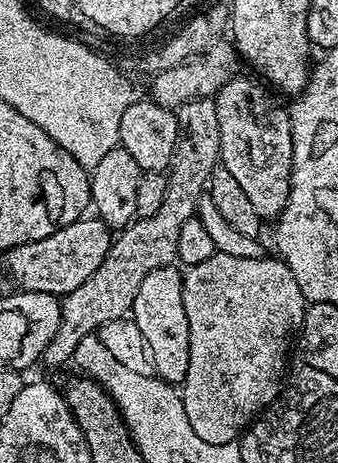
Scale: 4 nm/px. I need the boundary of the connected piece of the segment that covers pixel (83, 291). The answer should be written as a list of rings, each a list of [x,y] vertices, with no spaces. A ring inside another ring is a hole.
[[[214,98],[210,99],[190,99],[188,103],[178,108],[179,126],[185,129],[185,134],[180,138],[175,146],[175,158],[169,168],[167,175],[167,188],[165,189],[165,201],[161,201],[161,209],[157,213],[136,218],[127,224],[114,236],[109,253],[105,261],[93,273],[93,277],[88,277],[73,293],[62,296],[61,310],[59,313],[59,325],[53,332],[48,345],[42,353],[42,362],[47,362],[51,367],[59,367],[64,362],[70,360],[73,349],[77,349],[77,341],[81,341],[85,334],[85,329],[98,329],[104,323],[110,323],[120,317],[126,316],[130,312],[133,301],[137,297],[137,289],[141,289],[141,281],[153,273],[153,269],[164,267],[176,262],[175,250],[177,249],[177,233],[181,233],[181,225],[187,219],[192,218],[197,211],[197,200],[204,194],[208,186],[211,173],[219,163],[219,110]]]

